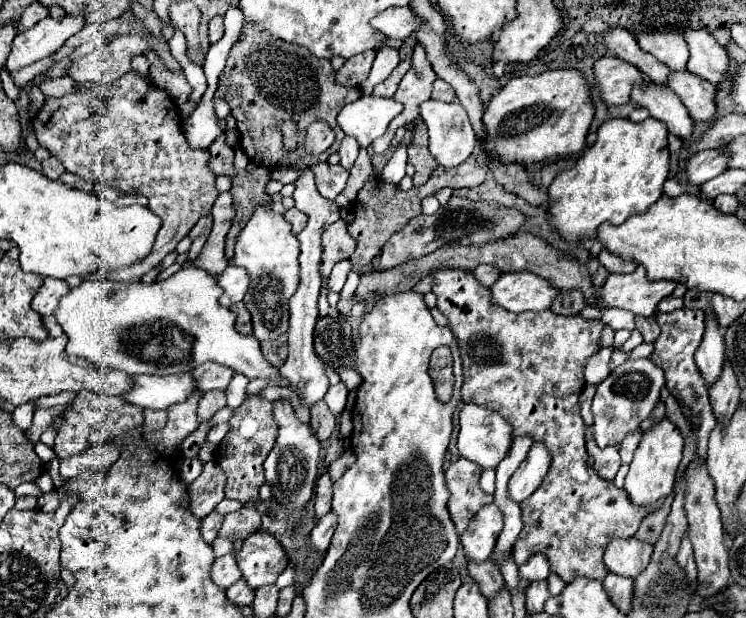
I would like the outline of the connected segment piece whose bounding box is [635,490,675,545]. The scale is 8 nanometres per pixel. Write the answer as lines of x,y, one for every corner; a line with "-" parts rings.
673,490
673,493
667,497
663,505
661,505
661,509
649,513
649,515
641,521
641,527
639,527
639,531
635,533
637,539
643,539
643,541
647,541
647,543
651,543
651,545
659,539
659,533
661,533
661,529
663,529
663,525
665,525
667,515
669,515
669,509
671,509
674,495
675,491

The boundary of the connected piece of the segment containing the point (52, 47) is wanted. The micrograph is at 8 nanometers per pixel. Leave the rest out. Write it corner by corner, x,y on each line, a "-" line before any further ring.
69,15
63,19
47,17
39,21
39,25
31,27
29,31
23,31
13,39
13,47
5,67
9,71
19,71
39,59
49,57
83,25
85,21
81,17
69,17

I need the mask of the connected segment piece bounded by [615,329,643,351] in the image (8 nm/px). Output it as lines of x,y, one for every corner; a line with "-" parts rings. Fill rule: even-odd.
633,329
633,331
631,331
631,337
629,337
623,345
617,345
615,349
617,349
617,351
631,351
633,347
637,347
637,345
641,345
641,343
643,343
641,333
639,333
637,329

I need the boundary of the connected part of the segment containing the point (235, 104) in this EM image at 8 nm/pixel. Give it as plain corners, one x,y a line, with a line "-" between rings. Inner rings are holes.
243,21
243,31
235,45
229,51
227,65
219,77
219,89
217,97
221,97
223,85
229,85
229,91
225,91
225,101
231,107
231,115
237,121
237,131
241,133
241,147
249,155
251,161
257,165
265,165
269,169
279,167
281,163
289,159
281,151
281,135
279,135
279,123
285,119
293,119
299,125
299,149
297,153
303,157
305,163
321,163
327,161
331,153
335,153
343,141
343,131
337,127
337,115
347,105
359,99
359,89
347,89
343,85
335,85
335,71
331,67
329,59
317,59
311,55
309,49
303,49
301,45
287,43
283,39
271,37
271,33
263,33
253,21
-
231,83
241,87
241,95
231,95
-
313,121
325,121
333,133
335,141
333,145
321,153
311,155
305,153
305,133
307,127

